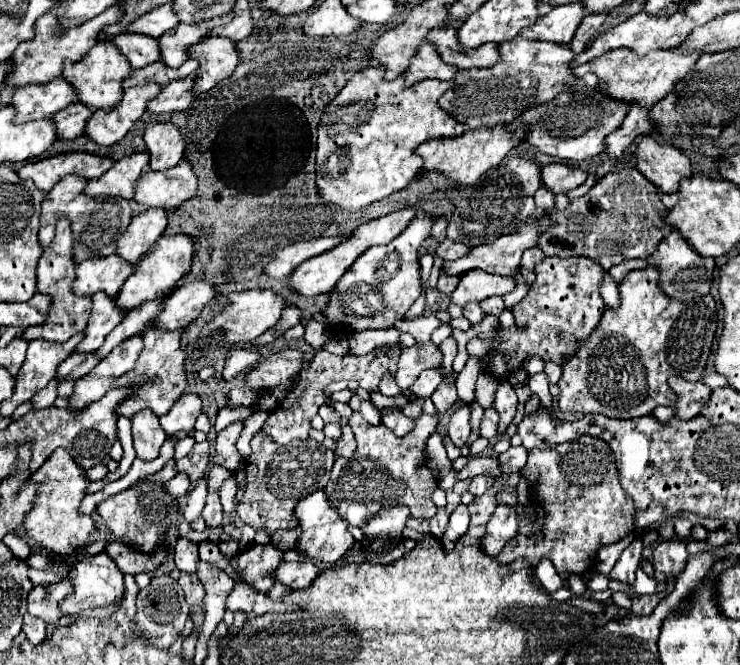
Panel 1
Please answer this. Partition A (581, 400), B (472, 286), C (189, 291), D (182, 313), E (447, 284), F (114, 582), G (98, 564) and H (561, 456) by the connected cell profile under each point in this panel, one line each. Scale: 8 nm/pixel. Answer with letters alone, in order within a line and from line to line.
A
B
C D
E
F G
H

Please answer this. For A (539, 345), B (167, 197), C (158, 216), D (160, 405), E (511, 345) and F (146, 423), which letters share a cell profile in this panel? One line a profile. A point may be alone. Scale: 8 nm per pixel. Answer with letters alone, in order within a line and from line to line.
A E
B
C
D
F

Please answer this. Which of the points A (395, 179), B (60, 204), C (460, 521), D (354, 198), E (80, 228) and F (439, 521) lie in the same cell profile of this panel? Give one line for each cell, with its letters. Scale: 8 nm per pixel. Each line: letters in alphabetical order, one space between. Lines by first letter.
A D
B E
C
F

